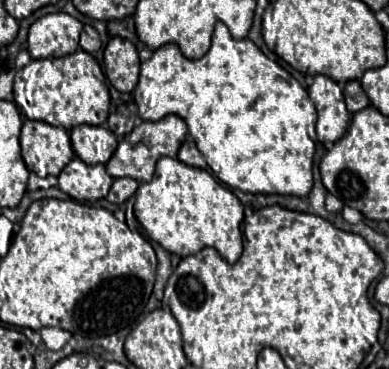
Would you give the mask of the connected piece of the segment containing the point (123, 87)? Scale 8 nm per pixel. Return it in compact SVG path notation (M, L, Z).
M113 37L103 53L105 75L117 91L131 93L139 81L139 55L129 39Z

